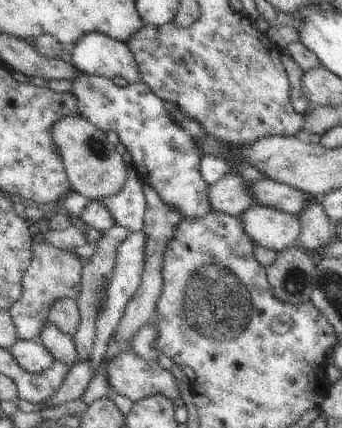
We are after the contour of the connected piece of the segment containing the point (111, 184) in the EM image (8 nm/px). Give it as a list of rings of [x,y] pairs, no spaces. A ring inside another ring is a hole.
[[[64,117],[52,127],[52,139],[60,151],[64,168],[71,184],[71,191],[78,192],[88,201],[106,199],[116,193],[120,193],[124,188],[127,179],[128,165],[122,160],[122,155],[116,152],[115,146],[110,144],[107,139],[107,133],[94,127],[88,119],[82,117]]]

